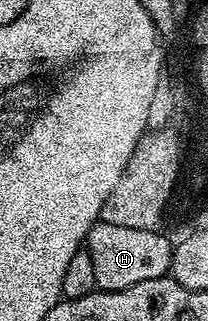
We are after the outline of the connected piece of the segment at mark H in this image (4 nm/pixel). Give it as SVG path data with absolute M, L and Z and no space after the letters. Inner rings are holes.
M112 222L98 223L88 230L84 251L92 258L98 288L103 292L128 290L136 282L167 275L170 270L171 241L166 241L158 230L128 230L128 226L112 226Z

